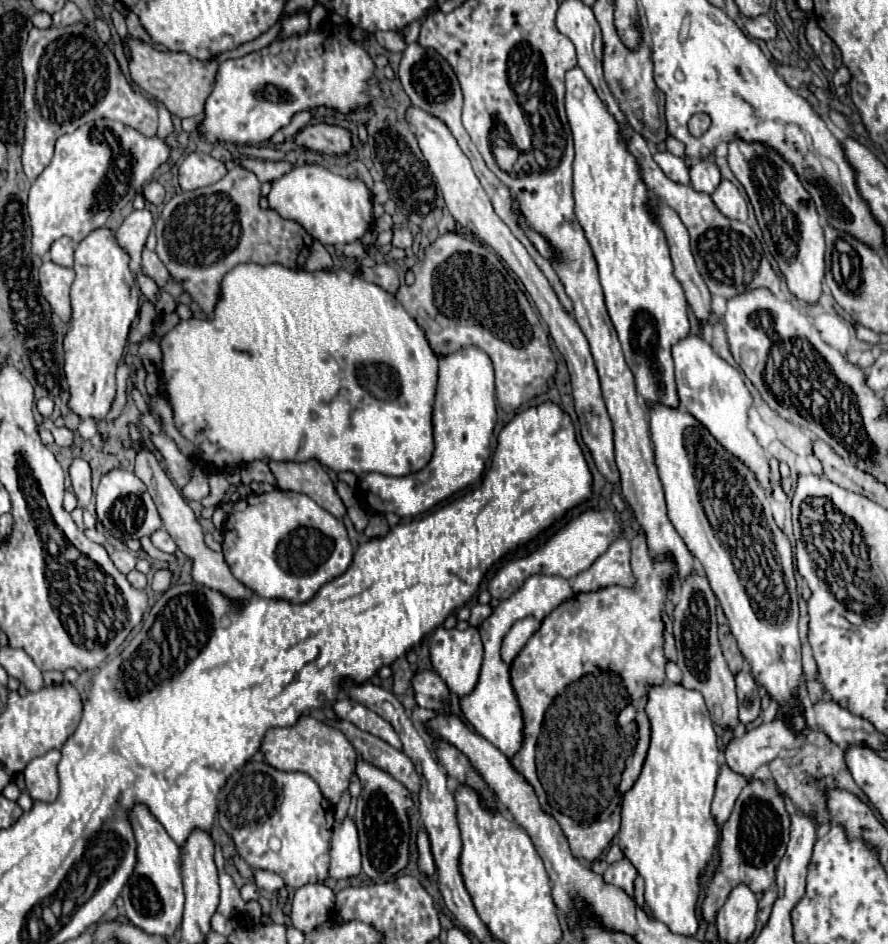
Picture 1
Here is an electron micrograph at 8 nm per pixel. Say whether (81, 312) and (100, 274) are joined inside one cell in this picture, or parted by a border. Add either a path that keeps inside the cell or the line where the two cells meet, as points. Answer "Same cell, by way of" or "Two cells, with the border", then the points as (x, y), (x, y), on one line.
Same cell, by way of (88, 292)

